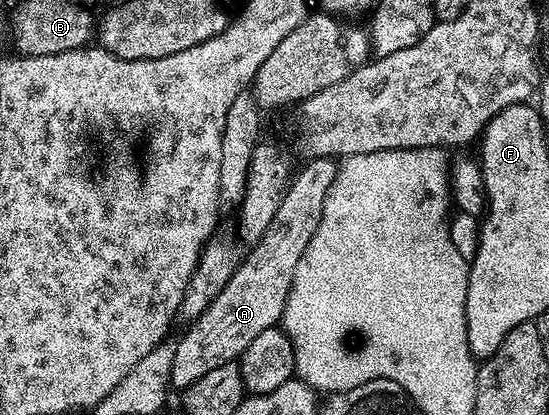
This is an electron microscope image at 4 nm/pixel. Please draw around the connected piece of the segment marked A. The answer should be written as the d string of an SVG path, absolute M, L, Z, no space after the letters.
M310 158L307 161L291 179L282 196L280 210L276 210L276 218L272 218L268 230L258 243L245 253L228 286L220 290L204 314L200 314L187 327L190 329L179 338L178 344L173 345L171 389L185 390L192 386L192 382L200 382L204 374L216 370L216 366L235 363L253 340L281 321L296 266L300 258L304 258L304 250L308 250L308 242L312 242L316 226L320 226L324 198L328 198L328 190L338 173L338 164L333 159Z

